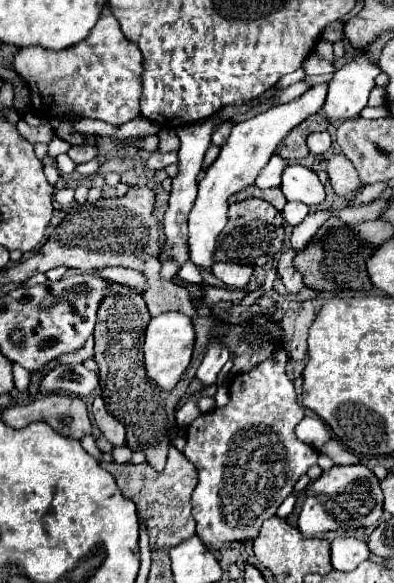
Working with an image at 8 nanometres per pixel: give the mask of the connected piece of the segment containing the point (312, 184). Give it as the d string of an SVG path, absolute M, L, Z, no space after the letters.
M297 164L287 166L283 172L281 190L287 200L297 200L307 206L317 206L325 200L325 186L319 182L317 174Z

